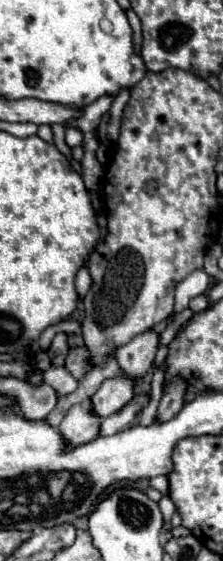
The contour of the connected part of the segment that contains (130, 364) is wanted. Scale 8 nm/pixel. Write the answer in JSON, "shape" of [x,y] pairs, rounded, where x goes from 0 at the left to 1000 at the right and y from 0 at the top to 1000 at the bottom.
{"shape":[[[655,588],[610,602],[592,602],[574,613],[529,617],[511,624],[511,638],[547,652],[565,670],[628,674],[682,652],[709,624],[709,610],[717,610],[717,595],[691,588]]]}

